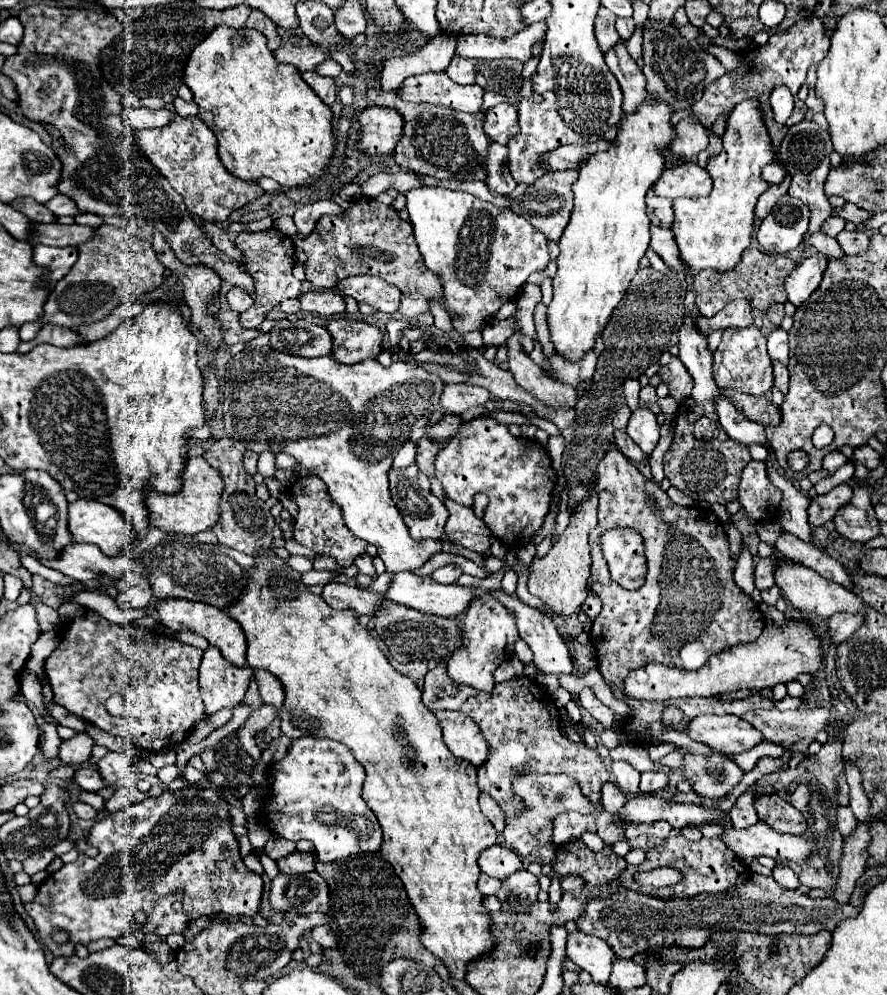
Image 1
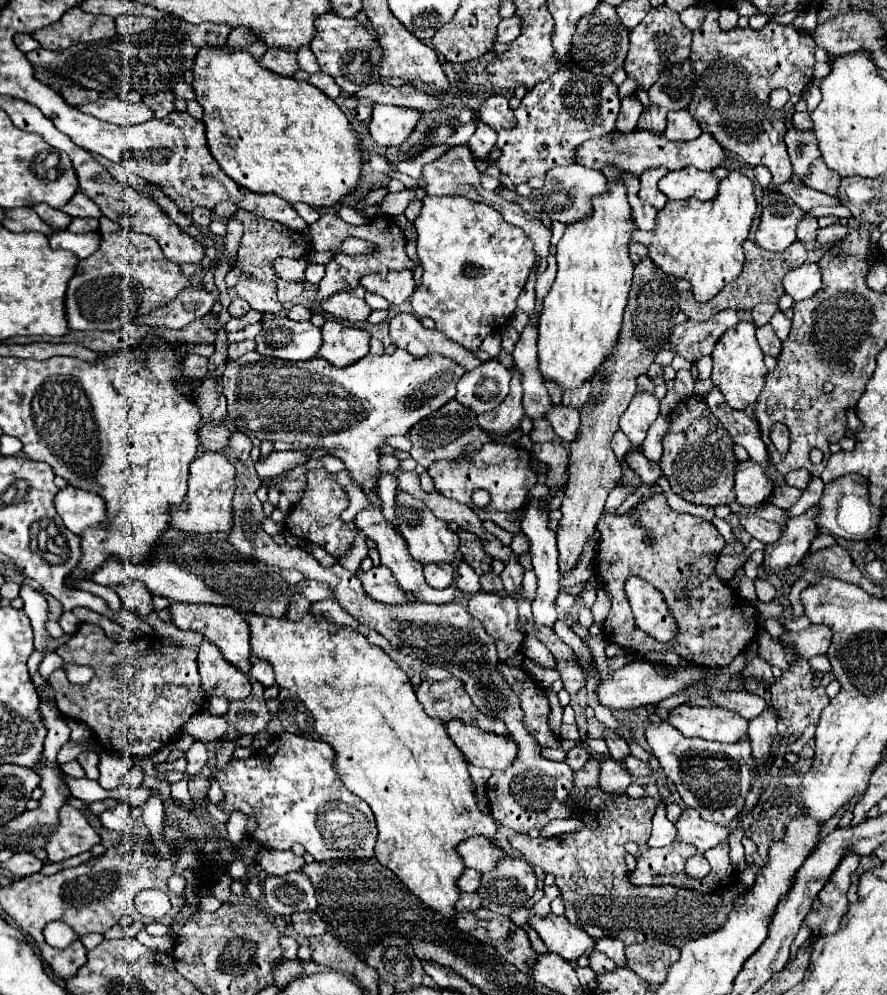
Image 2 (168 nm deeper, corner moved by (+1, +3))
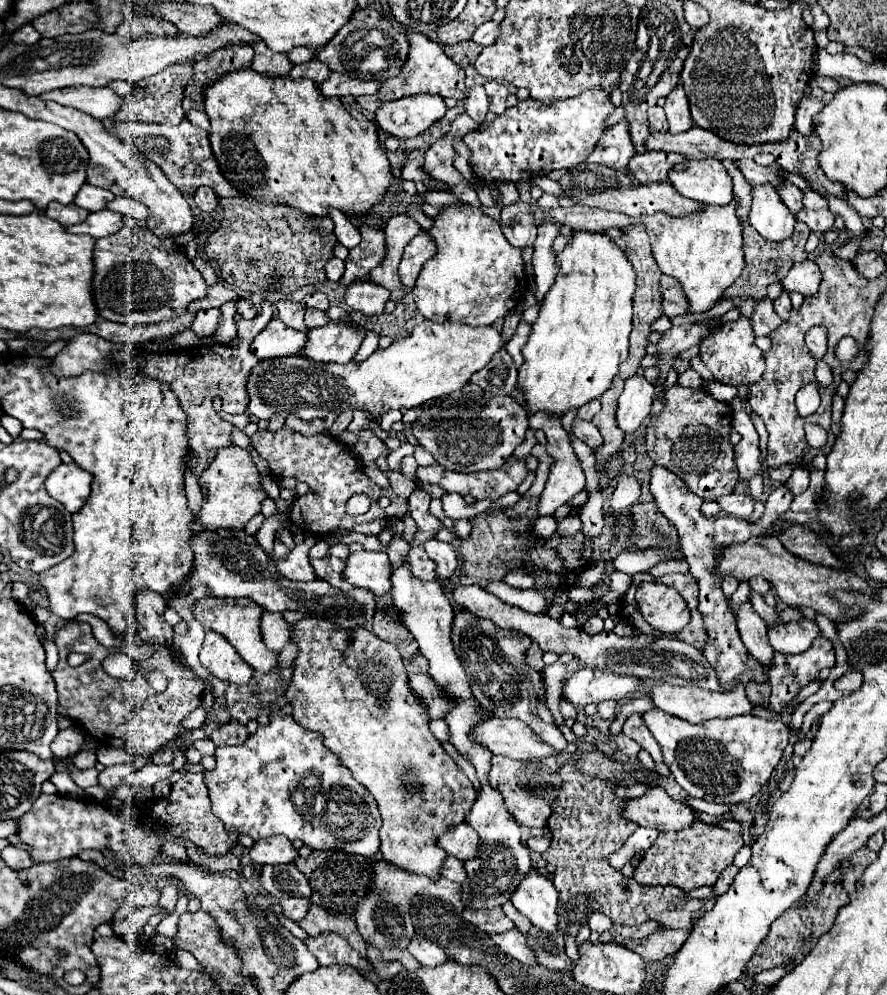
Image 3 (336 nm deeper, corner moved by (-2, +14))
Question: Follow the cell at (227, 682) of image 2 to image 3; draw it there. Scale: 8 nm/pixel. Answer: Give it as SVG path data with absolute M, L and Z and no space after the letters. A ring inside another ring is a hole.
M207 632L199 654L203 668L219 680L231 684L247 684L253 676L251 666L237 654L237 650L217 632Z

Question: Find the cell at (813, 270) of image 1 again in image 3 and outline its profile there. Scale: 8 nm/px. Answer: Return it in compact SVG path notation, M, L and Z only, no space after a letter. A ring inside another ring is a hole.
M811 260L797 262L789 270L789 274L781 280L781 284L787 292L799 292L803 296L813 296L819 290L819 284L821 284L819 268Z

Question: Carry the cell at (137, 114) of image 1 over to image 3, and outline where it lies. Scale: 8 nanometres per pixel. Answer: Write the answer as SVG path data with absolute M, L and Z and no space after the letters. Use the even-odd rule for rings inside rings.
M79 86L61 88L61 90L45 92L39 98L53 100L53 102L63 104L63 106L79 108L79 110L83 110L99 120L111 118L111 112L115 112L115 108L119 108L119 104L123 104L123 98L117 96L109 88L79 88Z

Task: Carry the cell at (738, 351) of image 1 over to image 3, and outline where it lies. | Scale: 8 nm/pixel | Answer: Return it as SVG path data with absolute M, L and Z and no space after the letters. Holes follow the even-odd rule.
M741 316L737 322L727 322L721 328L717 328L715 332L711 332L703 342L701 342L701 352L699 358L703 360L703 364L713 372L715 380L721 384L733 384L733 386L751 386L755 384L755 380L761 378L765 364L763 364L763 354L761 350L755 346L755 334L751 328L749 318Z

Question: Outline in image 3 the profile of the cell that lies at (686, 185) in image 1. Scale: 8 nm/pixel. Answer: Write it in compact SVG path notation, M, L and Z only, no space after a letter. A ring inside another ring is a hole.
M705 158L705 160L689 160L685 166L679 166L669 172L669 180L673 182L675 190L683 194L685 198L691 198L699 204L717 204L725 206L733 200L733 182L723 164L717 158Z

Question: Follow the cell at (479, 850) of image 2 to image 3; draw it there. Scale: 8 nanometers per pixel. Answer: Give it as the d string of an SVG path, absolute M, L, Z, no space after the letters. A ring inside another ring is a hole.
M461 822L453 828L449 828L445 834L437 838L437 844L457 860L471 860L475 856L475 848L479 844L479 838L475 836L475 830L469 828L469 824Z

